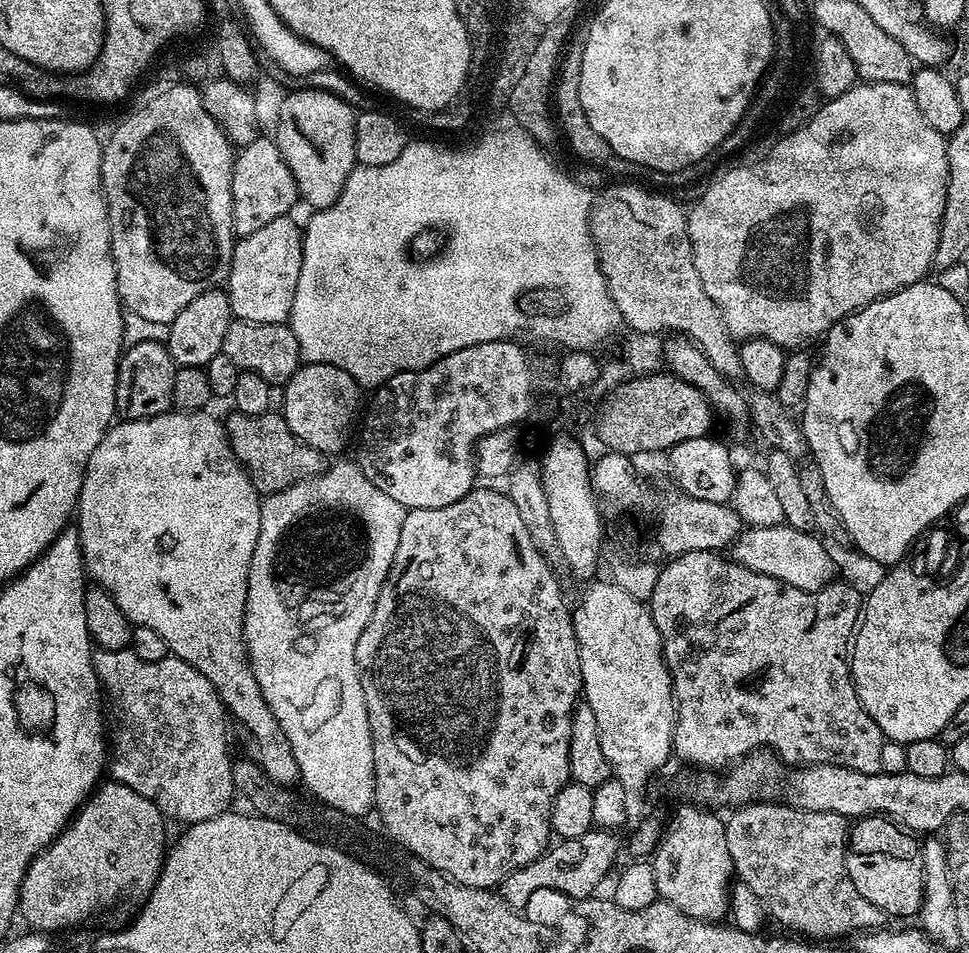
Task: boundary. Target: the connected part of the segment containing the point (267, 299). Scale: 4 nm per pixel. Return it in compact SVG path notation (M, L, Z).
M291 215L274 218L274 222L262 226L262 230L254 230L254 234L235 241L226 281L228 301L235 319L283 324L291 317L304 253L301 225L296 225L292 219Z

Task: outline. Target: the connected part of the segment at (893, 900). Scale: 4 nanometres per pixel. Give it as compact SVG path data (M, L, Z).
M865 816L851 825L846 858L850 882L854 882L858 894L862 894L866 902L874 902L885 917L915 917L920 911L924 897L920 845L921 841L913 833L887 816Z

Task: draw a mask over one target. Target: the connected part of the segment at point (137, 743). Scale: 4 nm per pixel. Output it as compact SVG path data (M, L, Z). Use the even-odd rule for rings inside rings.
M131 647L122 650L96 648L92 653L92 665L106 701L106 744L110 749L106 768L111 779L130 786L130 790L138 790L142 798L150 798L150 802L158 806L165 818L180 824L198 826L206 818L229 811L231 804L228 803L234 800L234 760L228 757L229 721L210 678L171 654L158 662L142 662Z

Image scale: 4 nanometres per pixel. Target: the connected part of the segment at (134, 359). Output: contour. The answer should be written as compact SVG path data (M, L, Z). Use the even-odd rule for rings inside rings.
M138 342L125 347L120 354L118 382L116 383L116 410L123 419L154 418L173 407L174 374L178 365L168 352L167 343Z

